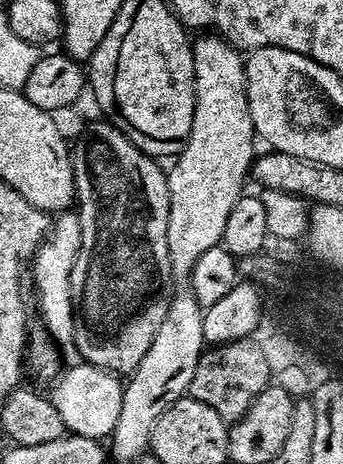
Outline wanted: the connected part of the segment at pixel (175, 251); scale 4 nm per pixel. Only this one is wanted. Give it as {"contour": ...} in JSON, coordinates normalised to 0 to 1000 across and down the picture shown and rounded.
{"contour":[[[583,75],[560,88],[566,119],[566,162],[571,164],[571,228],[566,231],[566,265],[554,274],[548,306],[536,323],[499,349],[501,364],[490,375],[490,547],[501,578],[501,603],[516,616],[551,612],[577,558],[589,558],[589,541],[612,541],[612,532],[644,526],[659,498],[659,470],[682,438],[714,414],[711,388],[729,381],[741,341],[749,336],[752,297],[746,276],[729,256],[729,222],[717,205],[717,162],[711,159],[714,125],[703,108],[656,88],[638,75]]]}

